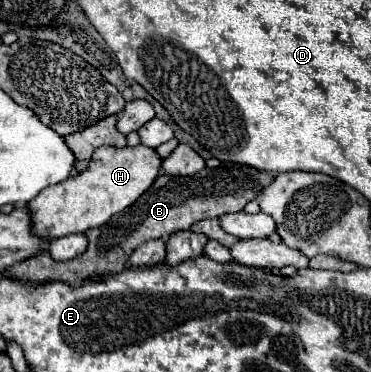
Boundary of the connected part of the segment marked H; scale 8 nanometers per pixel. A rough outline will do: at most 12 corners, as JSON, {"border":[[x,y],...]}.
{"border":[[101,146],[29,208],[51,240],[103,226],[153,186],[149,146]]}

